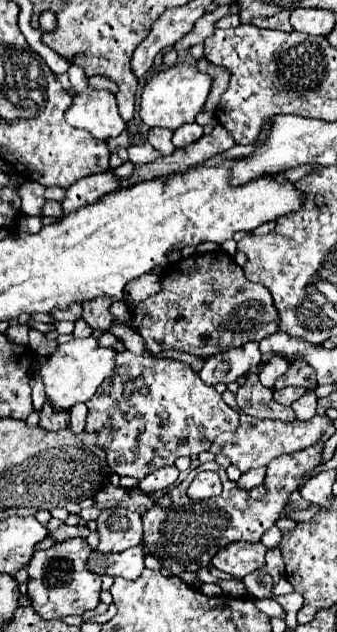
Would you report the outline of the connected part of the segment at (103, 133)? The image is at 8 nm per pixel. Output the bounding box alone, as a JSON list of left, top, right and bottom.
[67,67,125,141]

